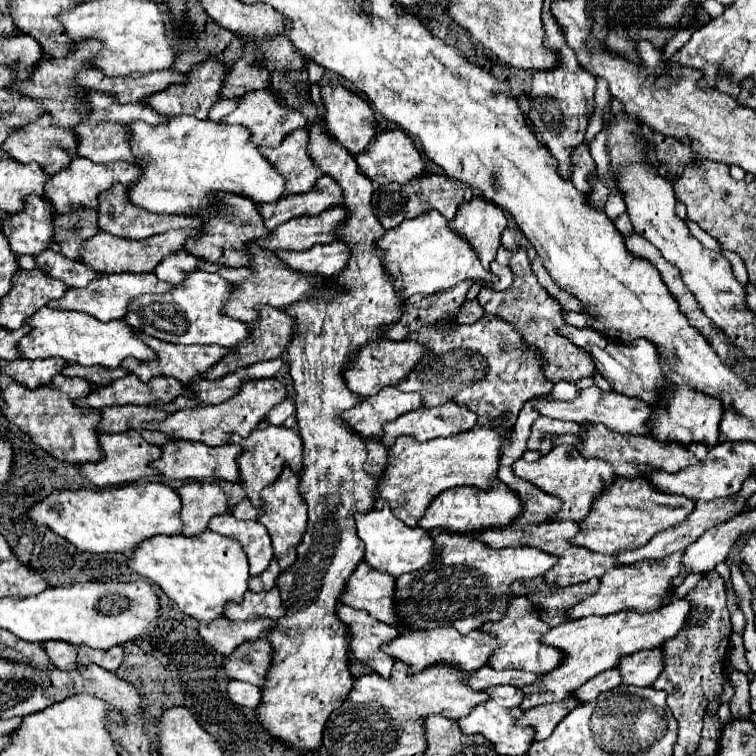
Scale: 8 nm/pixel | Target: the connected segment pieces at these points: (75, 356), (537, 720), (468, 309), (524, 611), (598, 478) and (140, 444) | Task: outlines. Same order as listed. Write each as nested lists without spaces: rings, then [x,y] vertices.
[[[43,308],[27,320],[31,326],[31,334],[23,336],[19,340],[19,356],[27,360],[35,358],[63,358],[67,362],[77,362],[81,366],[105,366],[105,368],[119,368],[119,364],[133,356],[137,360],[153,360],[155,352],[135,338],[133,328],[123,320],[111,320],[111,322],[99,322],[97,318],[85,314],[85,312],[73,312],[73,310],[51,310]]]
[[[567,696],[567,700],[535,706],[523,714],[523,724],[531,724],[535,728],[535,740],[543,740],[551,736],[553,728],[577,706],[579,702],[573,696]]]
[[[465,300],[459,308],[459,312],[455,314],[455,320],[459,320],[459,324],[473,324],[477,322],[481,316],[485,314],[485,310],[479,306],[477,300]]]
[[[525,596],[511,598],[511,608],[507,608],[507,612],[503,614],[503,618],[497,620],[497,622],[483,624],[481,630],[497,636],[497,650],[493,652],[491,660],[487,662],[495,670],[517,668],[517,670],[525,670],[525,672],[547,674],[553,668],[557,668],[561,664],[561,660],[563,660],[563,654],[557,648],[545,646],[541,642],[543,634],[549,630],[549,624],[545,624],[539,618],[539,612],[537,612],[535,604],[529,598],[525,598]]]
[[[557,446],[537,462],[527,462],[521,458],[513,464],[513,472],[515,476],[531,482],[539,490],[561,500],[561,508],[557,516],[551,516],[551,520],[573,520],[573,522],[581,522],[589,514],[591,502],[615,480],[615,472],[607,462],[587,460],[573,446]]]
[[[137,430],[117,432],[117,434],[99,434],[99,448],[103,450],[103,458],[99,462],[85,462],[79,466],[79,472],[95,486],[123,486],[137,482],[139,478],[149,478],[157,474],[149,464],[161,456],[161,448],[143,440]]]

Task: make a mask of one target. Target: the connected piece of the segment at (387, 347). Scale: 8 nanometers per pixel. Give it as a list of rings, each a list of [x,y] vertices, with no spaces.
[[[379,338],[373,340],[371,344],[365,344],[359,352],[355,352],[355,360],[351,360],[351,368],[343,372],[343,378],[347,380],[347,388],[351,388],[351,392],[359,392],[359,396],[367,398],[379,392],[379,388],[397,386],[401,380],[405,380],[421,356],[423,356],[423,346],[419,346],[419,342],[413,340],[393,342],[387,338]]]

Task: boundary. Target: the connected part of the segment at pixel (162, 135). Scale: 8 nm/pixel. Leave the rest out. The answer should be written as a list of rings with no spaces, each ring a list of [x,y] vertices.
[[[173,116],[163,124],[151,126],[145,122],[131,122],[127,128],[131,136],[129,140],[133,140],[131,152],[135,156],[135,164],[145,170],[137,182],[129,186],[127,196],[135,206],[149,212],[191,214],[191,210],[199,210],[203,204],[215,204],[211,198],[213,192],[231,192],[247,196],[255,202],[275,202],[285,190],[285,180],[259,154],[257,146],[251,144],[251,134],[243,126],[225,126],[211,120],[195,120],[195,116]]]

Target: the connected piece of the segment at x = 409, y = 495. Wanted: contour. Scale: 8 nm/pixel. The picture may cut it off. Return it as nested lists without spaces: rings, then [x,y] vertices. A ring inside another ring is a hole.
[[[475,426],[469,432],[459,432],[455,436],[427,442],[401,436],[389,448],[387,468],[383,472],[383,480],[379,482],[377,498],[389,502],[395,516],[399,516],[407,526],[415,528],[417,520],[425,514],[431,500],[439,492],[455,486],[489,488],[489,480],[497,478],[499,448],[505,434],[509,434],[509,430],[503,426]]]

